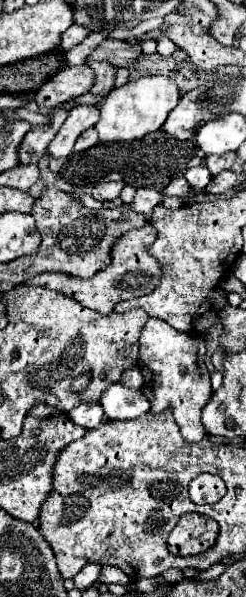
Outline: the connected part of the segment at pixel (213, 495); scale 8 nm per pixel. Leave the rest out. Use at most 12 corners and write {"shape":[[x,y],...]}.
{"shape":[[218,475],[190,481],[196,505],[218,503],[226,487]]}

